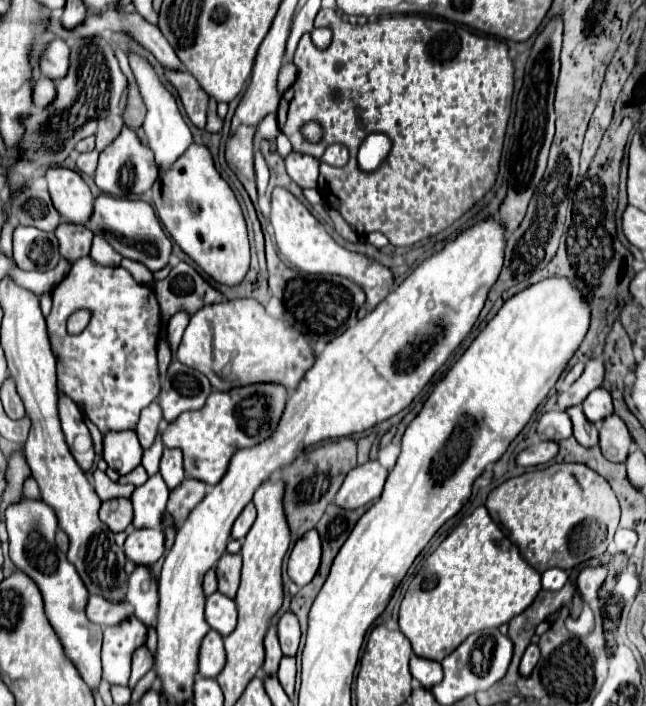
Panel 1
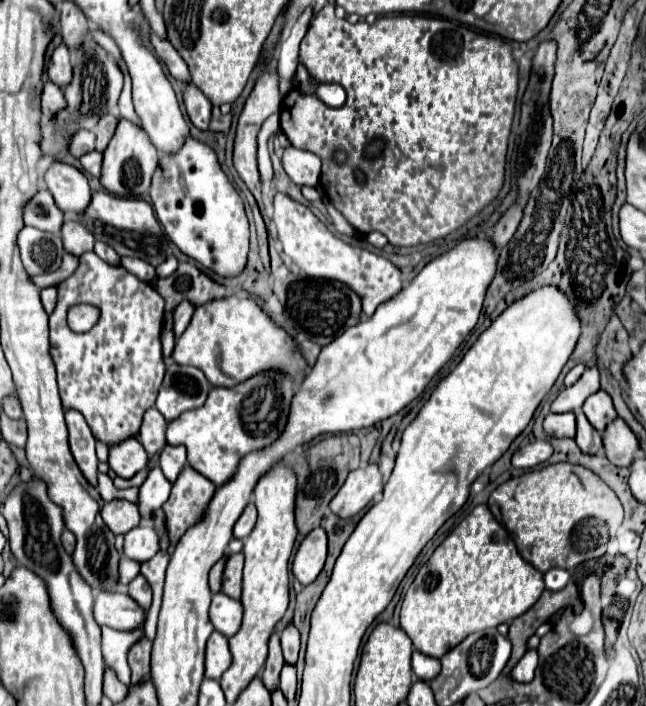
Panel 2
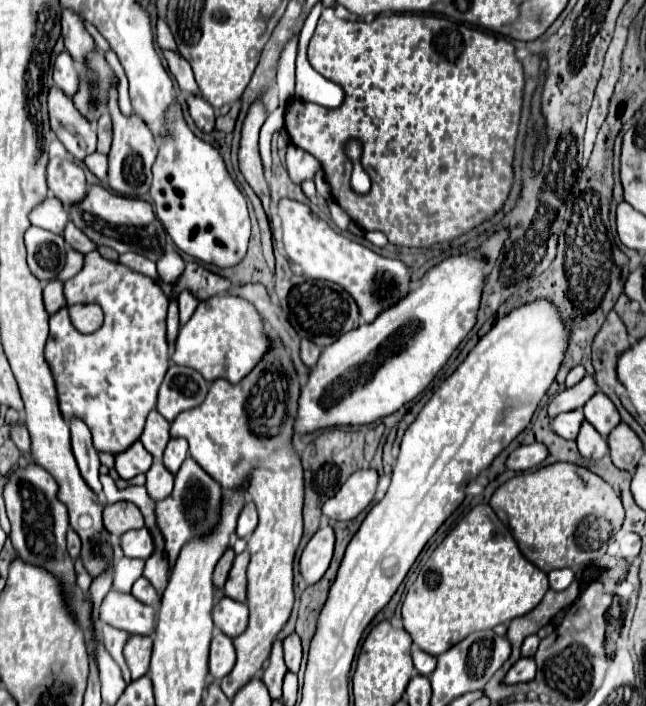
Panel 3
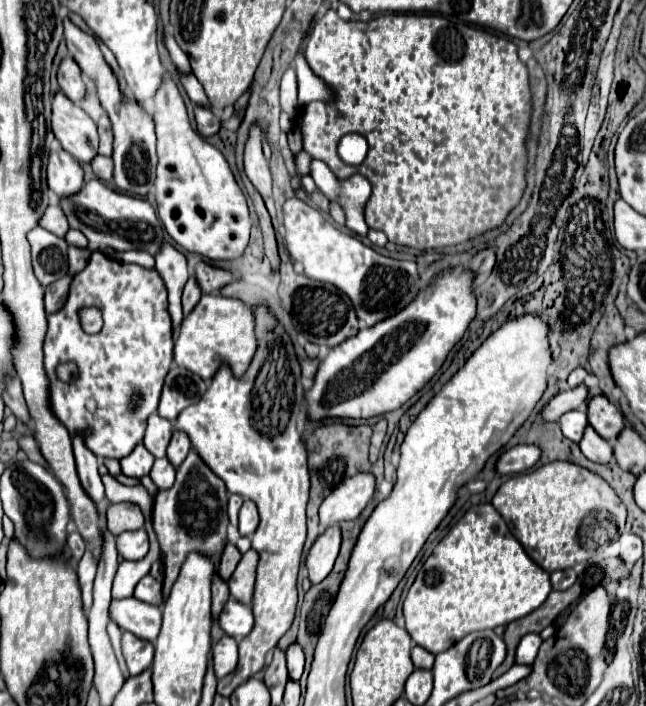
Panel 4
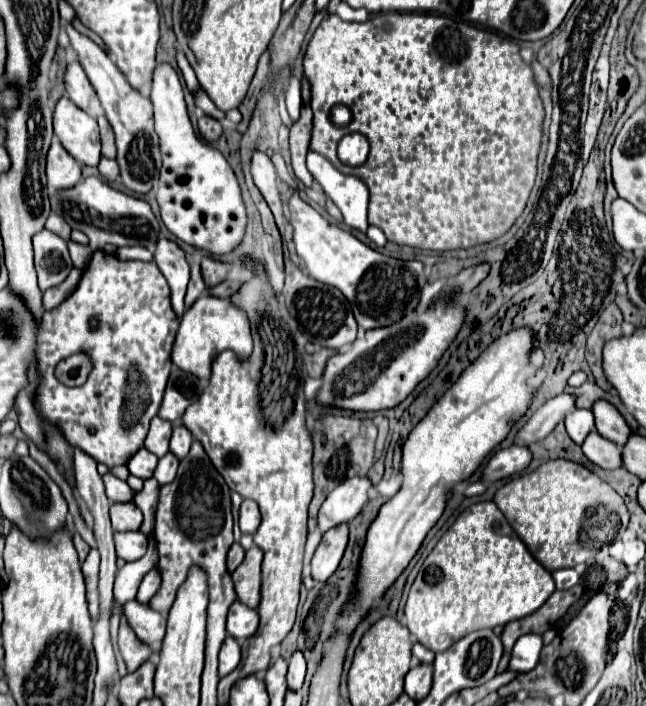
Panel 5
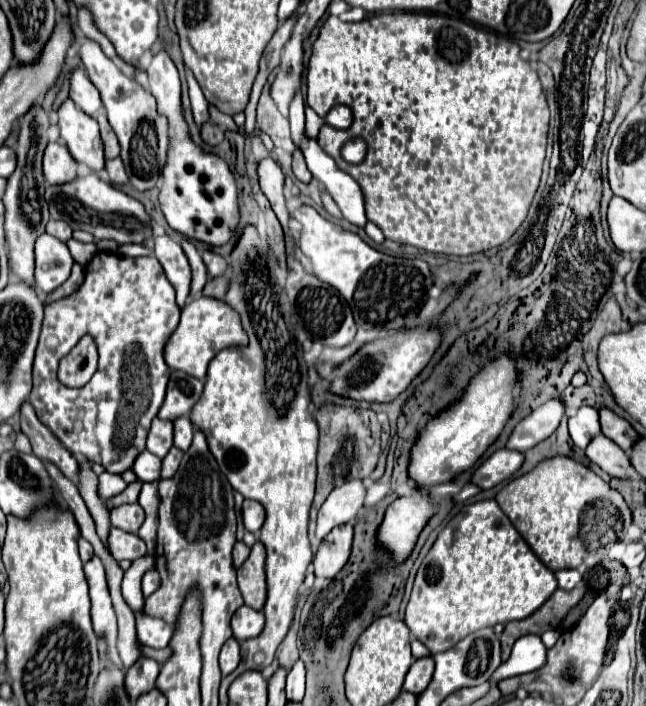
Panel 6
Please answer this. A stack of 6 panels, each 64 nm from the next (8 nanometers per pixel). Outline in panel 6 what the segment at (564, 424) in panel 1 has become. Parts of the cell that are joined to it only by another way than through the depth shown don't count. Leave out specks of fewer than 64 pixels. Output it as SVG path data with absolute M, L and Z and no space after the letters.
M582 406L574 416L568 418L568 430L574 444L584 450L598 434L602 434L598 410L592 406Z

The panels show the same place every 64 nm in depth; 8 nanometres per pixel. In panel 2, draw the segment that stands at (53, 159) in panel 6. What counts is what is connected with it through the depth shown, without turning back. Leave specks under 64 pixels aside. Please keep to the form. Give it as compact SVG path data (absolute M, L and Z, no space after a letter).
M54 160L46 170L46 186L52 192L62 212L84 212L90 200L90 186L86 176L62 160Z

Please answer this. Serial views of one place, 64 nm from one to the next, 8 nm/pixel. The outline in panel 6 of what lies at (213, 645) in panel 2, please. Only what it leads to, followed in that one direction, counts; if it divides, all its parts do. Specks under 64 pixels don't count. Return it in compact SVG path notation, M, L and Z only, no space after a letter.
M230 638L222 646L222 652L220 652L220 670L222 670L222 676L228 676L230 672L234 672L238 662L240 662L240 644L234 638Z

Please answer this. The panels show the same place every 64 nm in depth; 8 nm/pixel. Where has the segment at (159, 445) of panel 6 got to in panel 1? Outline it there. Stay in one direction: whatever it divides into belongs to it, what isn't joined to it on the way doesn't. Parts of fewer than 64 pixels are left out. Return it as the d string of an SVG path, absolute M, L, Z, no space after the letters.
M152 402L148 408L144 408L140 422L138 422L138 428L136 428L136 434L138 434L142 448L148 450L154 444L158 430L160 430L160 424L162 424L162 410L156 402Z

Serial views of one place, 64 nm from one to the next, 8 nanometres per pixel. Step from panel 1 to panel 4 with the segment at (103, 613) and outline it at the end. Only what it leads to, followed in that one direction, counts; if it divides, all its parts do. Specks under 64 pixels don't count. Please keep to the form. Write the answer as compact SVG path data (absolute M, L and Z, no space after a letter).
M136 598L112 600L110 616L122 630L134 632L138 638L148 642L156 642L162 628L162 610Z

